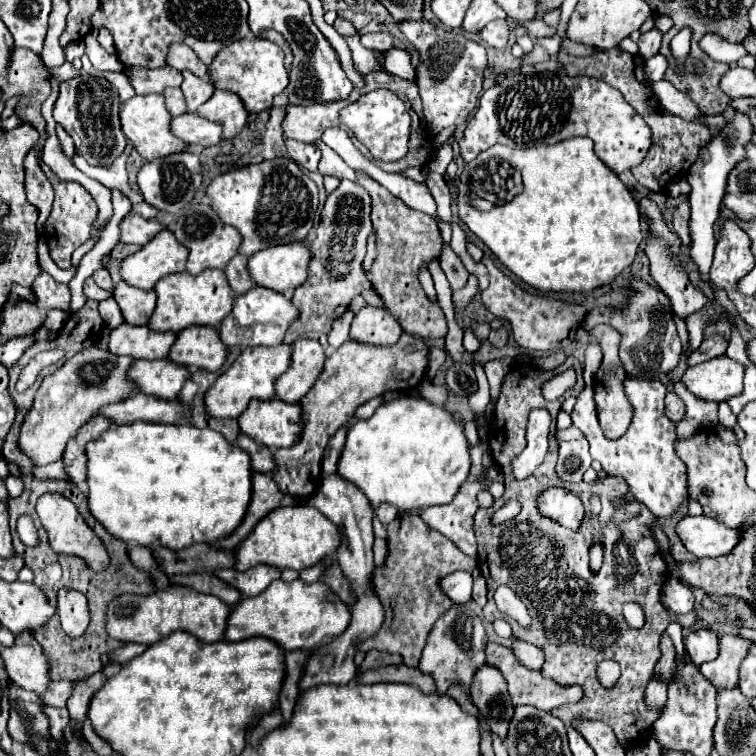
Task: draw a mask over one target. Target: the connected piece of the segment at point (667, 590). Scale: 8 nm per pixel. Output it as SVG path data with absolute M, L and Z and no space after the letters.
M670 575L662 589L662 603L674 613L688 613L694 609L692 589L682 581L678 581L674 575Z

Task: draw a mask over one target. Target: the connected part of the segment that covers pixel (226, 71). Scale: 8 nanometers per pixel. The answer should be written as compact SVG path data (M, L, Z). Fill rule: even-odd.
M254 37L254 39L234 41L232 45L224 47L212 61L210 69L214 75L212 77L214 85L218 89L228 89L236 93L248 111L258 113L270 109L274 97L282 93L288 85L288 71L284 69L282 61L284 61L284 53L276 43L262 37Z

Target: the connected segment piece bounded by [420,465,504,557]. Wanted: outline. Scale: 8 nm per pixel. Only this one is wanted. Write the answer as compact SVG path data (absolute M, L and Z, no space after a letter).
M492 465L486 473L484 483L464 483L454 497L452 503L440 505L440 507L426 507L422 511L422 519L436 531L440 531L444 537L448 537L460 551L466 555L476 555L476 535L474 535L474 515L478 511L476 495L480 491L488 491L490 483L498 481L504 483L504 473L500 467Z

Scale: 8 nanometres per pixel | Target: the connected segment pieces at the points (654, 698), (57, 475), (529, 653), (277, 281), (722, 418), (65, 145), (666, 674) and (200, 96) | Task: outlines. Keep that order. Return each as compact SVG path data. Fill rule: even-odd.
M650 681L648 687L646 687L646 691L644 691L644 701L650 707L660 709L666 703L666 685L660 683L660 681Z
M58 459L56 463L44 465L44 467L34 467L34 475L38 479L64 479L68 481L68 475L64 475L64 461Z
M514 641L512 651L520 659L520 663L526 665L528 669L540 669L542 667L542 651L538 647L534 647L526 641Z
M284 243L284 247L268 247L258 251L248 261L252 281L260 287L286 293L300 287L308 277L312 251L308 243Z
M727 402L719 403L718 421L720 425L727 428L733 428L737 423L737 417L733 414Z
M56 125L56 135L58 135L58 139L60 139L60 145L62 145L64 155L72 161L74 155L76 155L76 149L74 149L74 141L72 141L72 137L70 137L70 135L64 131L64 127L60 127L60 125Z
M662 635L660 649L662 649L662 656L655 665L653 679L655 679L657 675L661 675L661 679L669 685L674 680L677 663L675 661L676 653L674 645L668 635Z
M182 71L184 75L184 83L182 83L182 91L186 95L188 101L188 113L194 113L198 105L202 105L204 101L208 101L214 93L212 81L210 79L200 79L196 75L192 75L190 71Z

